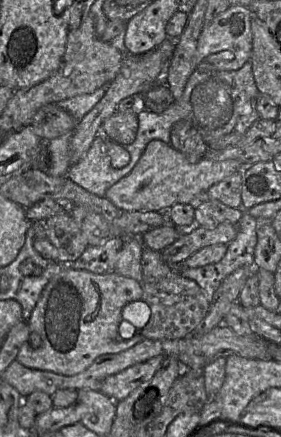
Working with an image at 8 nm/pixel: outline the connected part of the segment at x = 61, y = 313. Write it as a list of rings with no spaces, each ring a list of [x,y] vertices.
[[[65,266],[49,280],[28,320],[30,333],[40,335],[41,345],[33,348],[24,343],[17,361],[27,368],[72,376],[86,370],[101,355],[133,347],[144,339],[139,333],[144,327],[135,330],[135,334],[130,329],[125,333],[122,309],[128,303],[142,300],[142,296],[142,286],[134,279],[114,272],[94,274]]]

